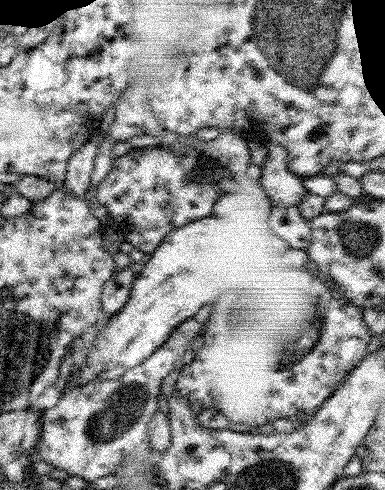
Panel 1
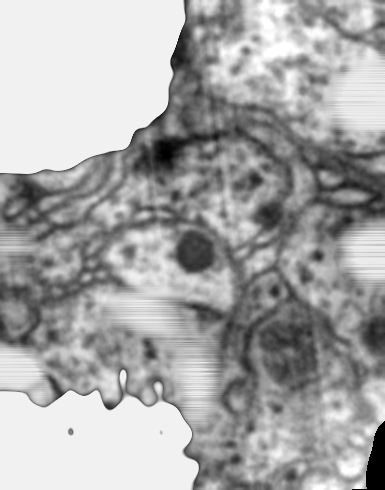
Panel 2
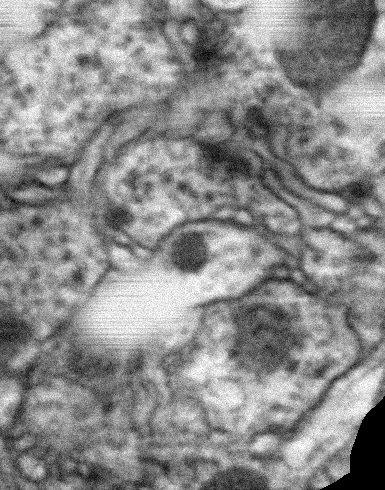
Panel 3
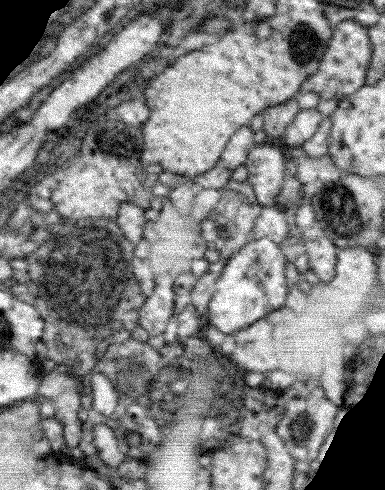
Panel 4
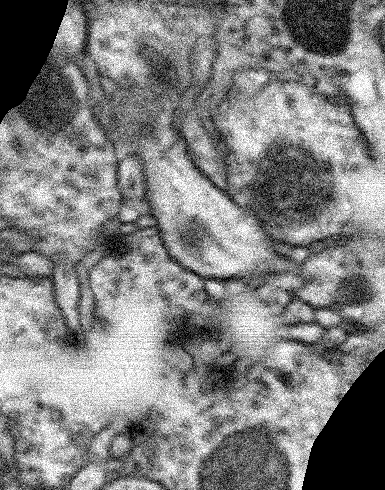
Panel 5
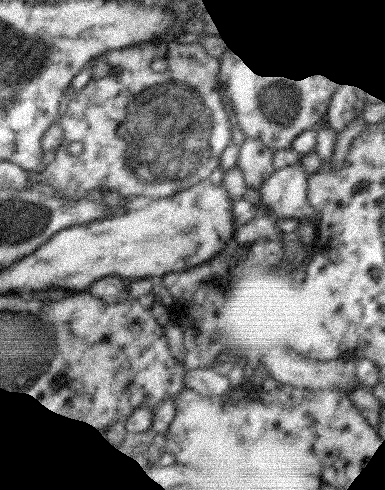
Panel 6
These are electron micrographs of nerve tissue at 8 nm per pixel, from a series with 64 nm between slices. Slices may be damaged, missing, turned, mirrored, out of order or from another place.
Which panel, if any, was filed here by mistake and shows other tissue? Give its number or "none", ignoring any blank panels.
4

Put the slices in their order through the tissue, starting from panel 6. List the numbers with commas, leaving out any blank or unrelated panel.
6, 1, 5, 3, 2

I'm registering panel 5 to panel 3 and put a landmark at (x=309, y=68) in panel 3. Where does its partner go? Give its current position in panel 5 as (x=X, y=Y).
(x=243, y=451)

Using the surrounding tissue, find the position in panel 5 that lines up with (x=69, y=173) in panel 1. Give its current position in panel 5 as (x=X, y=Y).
(x=58, y=288)

